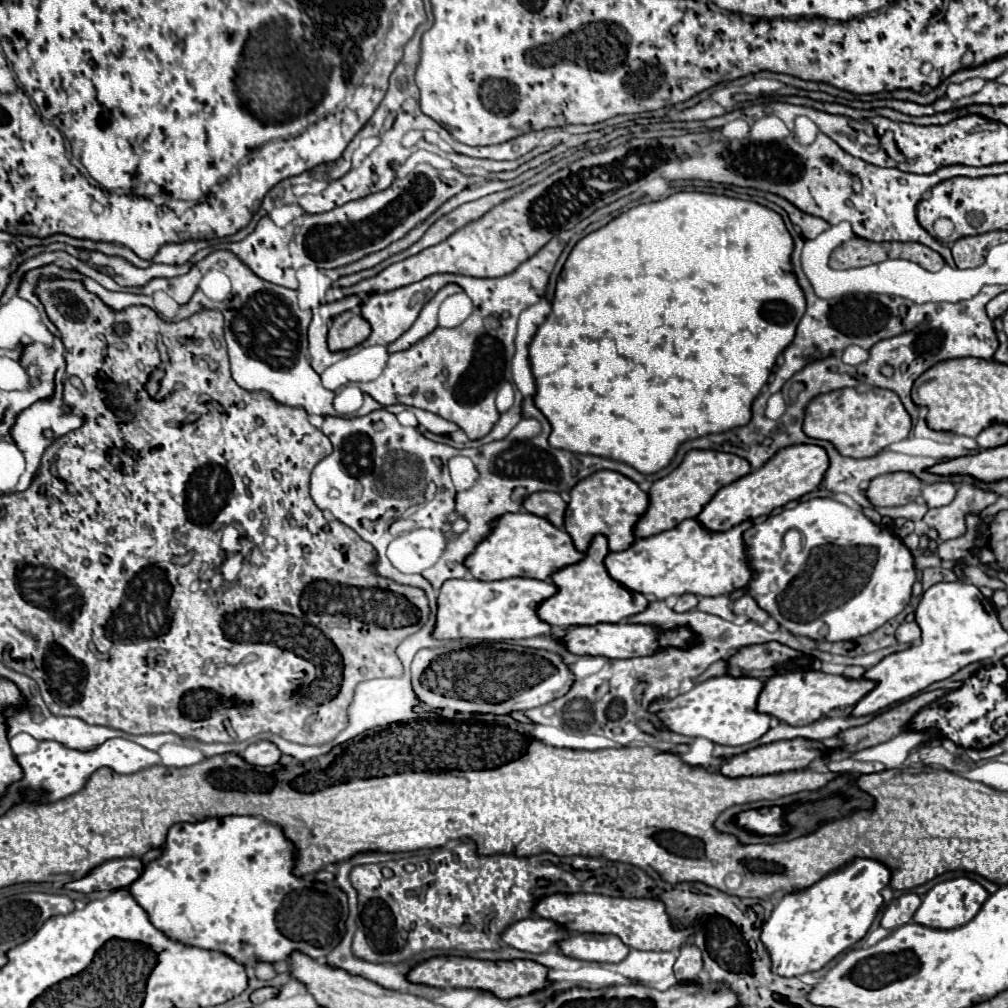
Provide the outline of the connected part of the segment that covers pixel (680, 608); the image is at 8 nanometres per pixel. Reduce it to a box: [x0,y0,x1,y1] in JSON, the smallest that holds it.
[673,595,699,613]

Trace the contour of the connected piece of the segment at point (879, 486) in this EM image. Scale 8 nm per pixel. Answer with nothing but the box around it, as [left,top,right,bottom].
[865,473,921,507]

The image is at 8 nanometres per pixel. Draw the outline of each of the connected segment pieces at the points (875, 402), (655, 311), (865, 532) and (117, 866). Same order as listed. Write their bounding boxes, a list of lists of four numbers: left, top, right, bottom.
[[803,389,913,459],[529,191,805,473],[745,497,917,641],[65,857,143,893]]

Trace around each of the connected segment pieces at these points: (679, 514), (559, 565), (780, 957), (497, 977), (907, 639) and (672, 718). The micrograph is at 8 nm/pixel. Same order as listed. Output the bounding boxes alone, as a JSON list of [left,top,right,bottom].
[[635,451,751,537],[465,513,585,581],[761,859,889,977],[407,957,547,999],[895,621,921,643],[651,677,771,745]]

